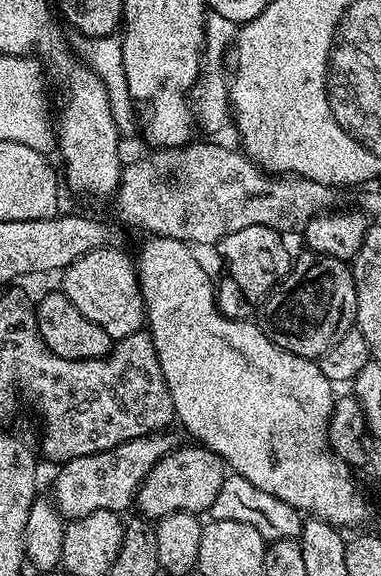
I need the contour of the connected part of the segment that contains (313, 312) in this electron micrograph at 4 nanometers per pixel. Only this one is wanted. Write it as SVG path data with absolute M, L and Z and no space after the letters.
M305 251L303 255L295 257L288 275L264 299L258 312L258 323L263 328L264 333L275 342L277 348L307 360L316 360L325 356L335 344L342 342L345 334L355 325L356 287L354 286L352 269L345 261L323 256L317 252Z

